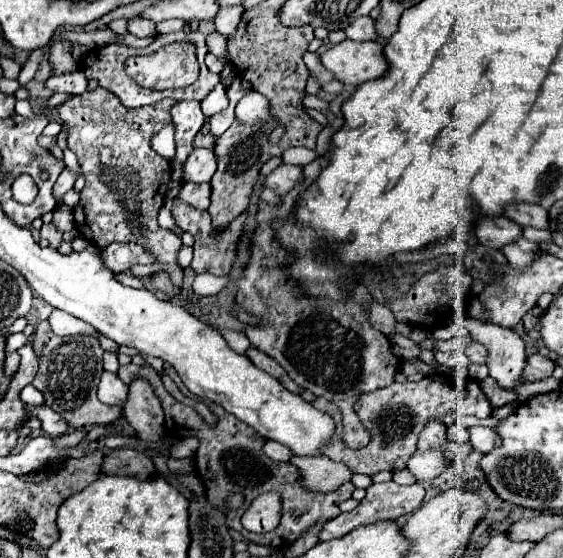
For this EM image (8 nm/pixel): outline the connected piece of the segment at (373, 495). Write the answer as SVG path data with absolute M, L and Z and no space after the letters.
M396 482L372 484L366 490L364 500L352 512L344 512L344 514L340 514L340 516L336 516L336 518L332 518L324 524L324 528L320 530L320 542L342 538L350 530L354 530L356 526L362 526L362 524L372 524L372 522L378 522L378 520L396 520L396 518L400 518L404 514L410 514L416 508L420 508L422 500L424 500L424 486L422 484L410 484L410 486L400 486Z

